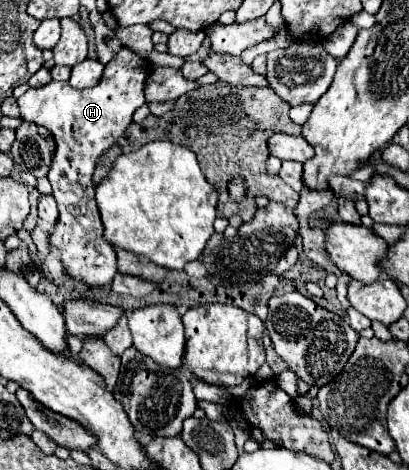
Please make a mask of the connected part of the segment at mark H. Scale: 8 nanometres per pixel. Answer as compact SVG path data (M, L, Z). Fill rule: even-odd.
M121 47L121 51L115 55L115 59L111 59L105 65L105 71L103 71L103 77L101 77L99 85L95 85L91 89L77 91L67 81L51 81L43 87L29 89L27 93L23 93L17 99L21 117L25 121L33 121L37 125L47 127L53 133L55 143L57 143L47 179L53 187L53 197L59 205L59 219L55 223L55 229L49 233L47 241L61 251L61 263L63 263L67 275L75 277L75 279L81 279L89 287L105 287L107 283L111 283L111 279L117 273L115 249L107 241L103 241L103 225L101 225L101 217L99 217L97 203L95 203L93 171L97 167L99 157L107 149L111 149L111 145L115 145L115 141L131 125L131 117L133 117L135 109L139 109L145 103L145 81L147 81L147 77L149 77L149 61L143 59L141 55L137 55L135 51L131 51L127 47Z

